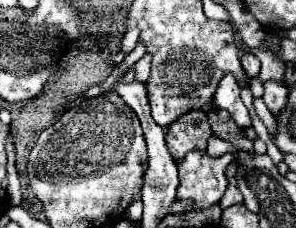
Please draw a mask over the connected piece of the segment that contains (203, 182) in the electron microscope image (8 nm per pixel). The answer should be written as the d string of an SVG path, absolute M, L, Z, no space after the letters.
M199 148L189 150L185 154L185 158L177 160L177 168L179 168L179 176L181 176L181 184L177 188L177 200L191 200L193 210L205 210L205 208L215 206L229 186L225 170L231 164L231 160L233 160L231 154L225 154L221 158L211 158L207 152L203 152Z

